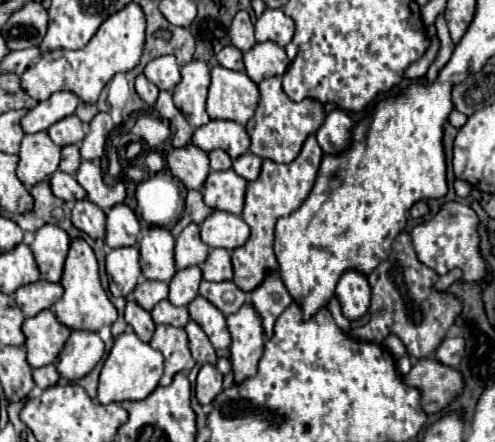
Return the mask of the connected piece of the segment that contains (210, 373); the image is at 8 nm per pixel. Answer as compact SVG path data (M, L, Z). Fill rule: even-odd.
M213 364L201 366L197 374L197 386L195 386L197 402L203 406L211 404L211 400L221 392L221 382L223 382L223 376L217 372Z

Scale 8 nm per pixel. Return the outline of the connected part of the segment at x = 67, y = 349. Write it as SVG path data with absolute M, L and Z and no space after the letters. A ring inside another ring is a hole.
M73 330L57 358L57 370L67 380L83 378L95 368L103 354L105 344L99 338L99 332Z

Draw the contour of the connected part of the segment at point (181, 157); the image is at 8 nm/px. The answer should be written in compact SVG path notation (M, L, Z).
M193 144L185 148L173 148L167 154L167 166L171 174L179 178L189 190L201 190L211 172L207 154Z

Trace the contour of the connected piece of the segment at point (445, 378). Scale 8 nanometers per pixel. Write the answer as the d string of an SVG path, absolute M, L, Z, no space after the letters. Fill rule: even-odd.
M433 358L417 360L403 380L407 380L411 388L419 388L419 392L423 392L423 412L427 414L441 412L441 408L445 408L463 388L461 372L443 366Z

